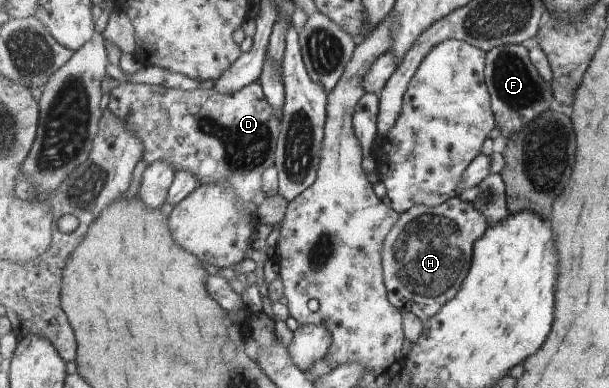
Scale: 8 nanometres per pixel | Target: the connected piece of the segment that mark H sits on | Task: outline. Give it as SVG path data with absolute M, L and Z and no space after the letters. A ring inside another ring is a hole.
M450 198L436 207L413 206L399 218L392 233L385 240L384 276L389 300L399 310L415 313L422 321L433 318L441 312L452 298L460 292L461 285L468 277L474 256L475 242L485 236L488 220L471 199Z

